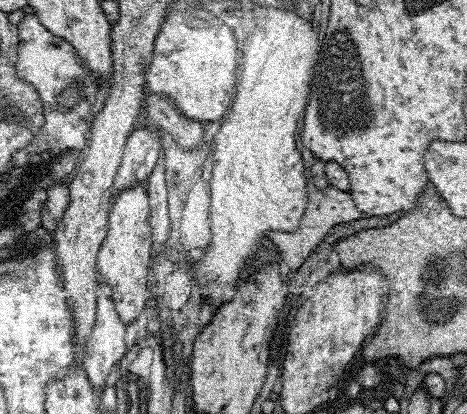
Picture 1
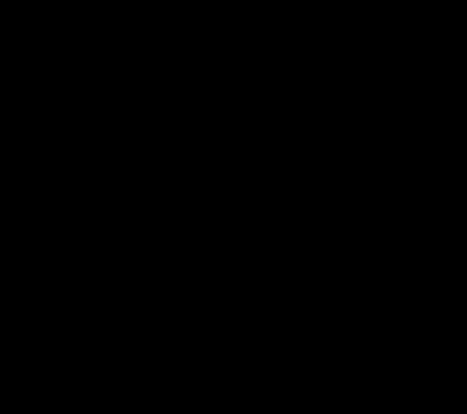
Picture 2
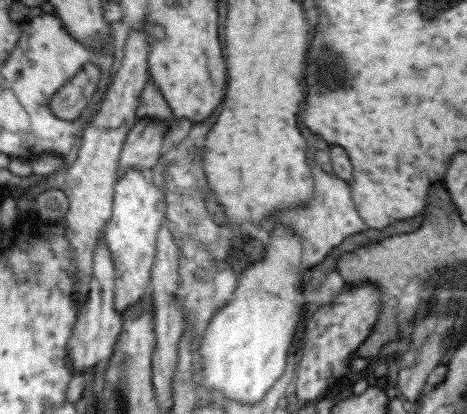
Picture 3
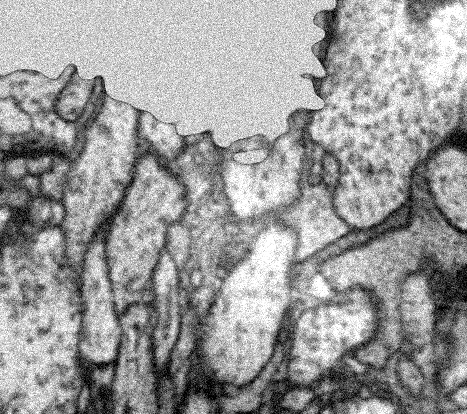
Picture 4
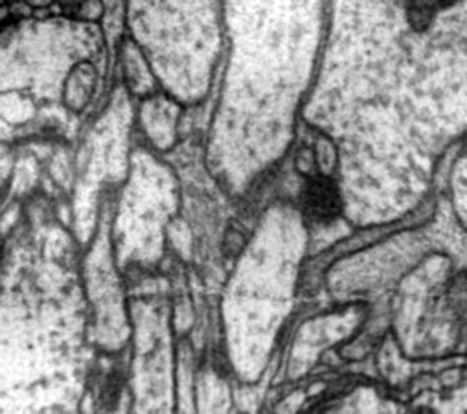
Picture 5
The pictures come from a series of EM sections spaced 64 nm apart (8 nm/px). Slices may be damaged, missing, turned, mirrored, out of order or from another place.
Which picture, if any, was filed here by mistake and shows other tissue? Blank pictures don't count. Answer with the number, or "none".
none

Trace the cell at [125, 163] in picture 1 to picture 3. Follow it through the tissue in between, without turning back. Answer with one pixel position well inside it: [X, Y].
[141, 151]

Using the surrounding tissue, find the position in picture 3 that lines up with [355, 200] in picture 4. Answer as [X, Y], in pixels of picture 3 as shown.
[369, 198]

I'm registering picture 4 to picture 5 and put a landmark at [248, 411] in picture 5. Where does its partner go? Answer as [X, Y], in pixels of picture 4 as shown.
[242, 408]

